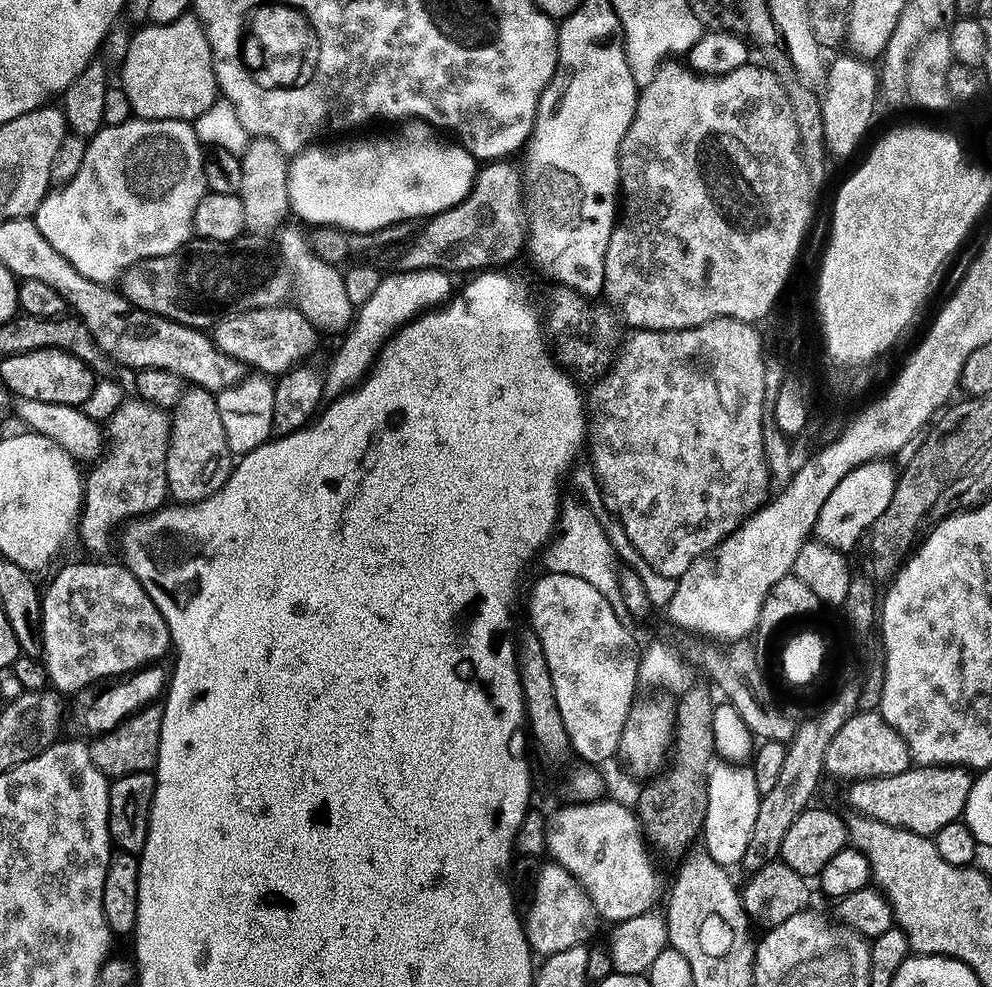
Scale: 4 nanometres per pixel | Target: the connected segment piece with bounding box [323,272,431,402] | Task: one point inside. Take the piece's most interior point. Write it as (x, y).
(400, 297)

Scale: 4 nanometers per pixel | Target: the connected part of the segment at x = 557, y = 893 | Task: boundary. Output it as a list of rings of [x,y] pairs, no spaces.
[[[541,867],[536,873],[536,885],[532,891],[532,904],[526,909],[522,923],[528,935],[528,945],[537,957],[558,954],[558,950],[570,950],[570,946],[584,944],[596,932],[598,917],[596,907],[582,890],[578,881],[565,868]]]

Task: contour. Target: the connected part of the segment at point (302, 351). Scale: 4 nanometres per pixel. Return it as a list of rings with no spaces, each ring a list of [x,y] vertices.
[[[281,306],[226,316],[216,321],[210,335],[230,358],[242,361],[257,373],[276,378],[309,359],[308,355],[316,348],[318,332],[296,307]]]

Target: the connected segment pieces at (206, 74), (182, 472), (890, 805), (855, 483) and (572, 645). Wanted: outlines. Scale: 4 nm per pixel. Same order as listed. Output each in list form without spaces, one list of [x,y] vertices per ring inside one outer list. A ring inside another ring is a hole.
[[[185,14],[169,24],[149,23],[141,30],[133,31],[129,53],[119,69],[119,83],[130,98],[133,113],[142,120],[187,120],[195,122],[218,99],[216,70],[212,61],[212,50],[206,36],[204,23],[195,14]]]
[[[195,386],[185,389],[172,409],[171,417],[171,440],[166,460],[169,497],[175,503],[196,504],[222,488],[234,467],[234,457],[213,393]]]
[[[917,765],[902,774],[853,781],[846,798],[859,815],[930,838],[942,826],[963,815],[973,779],[973,775],[959,765]]]
[[[884,458],[871,460],[850,470],[850,474],[846,474],[846,478],[838,482],[838,486],[831,491],[818,513],[814,532],[821,541],[848,554],[864,535],[869,535],[894,494],[898,472],[888,463],[889,461]]]
[[[617,611],[612,616],[539,616],[534,622],[534,631],[540,636],[542,650],[550,666],[558,711],[562,713],[562,722],[566,722],[566,734],[572,743],[572,752],[592,766],[600,766],[603,760],[619,753],[622,730],[638,696],[636,688],[640,675],[640,656],[622,620],[621,613]]]

